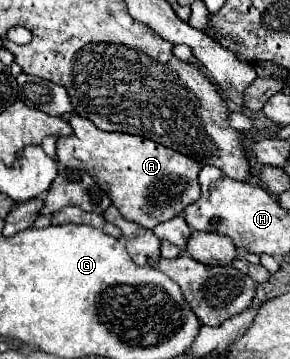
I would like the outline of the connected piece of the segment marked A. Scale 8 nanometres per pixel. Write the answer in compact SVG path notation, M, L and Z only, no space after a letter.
M71 116L69 124L73 134L57 140L57 160L69 168L85 170L95 176L95 182L107 192L123 218L145 228L155 228L199 198L201 190L197 176L201 166L193 158L141 136L103 132L81 116Z

